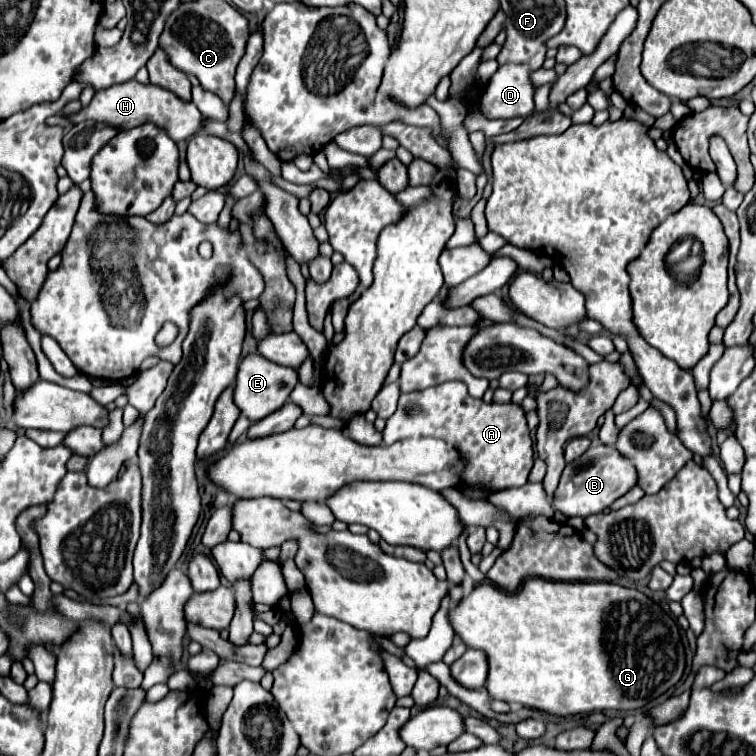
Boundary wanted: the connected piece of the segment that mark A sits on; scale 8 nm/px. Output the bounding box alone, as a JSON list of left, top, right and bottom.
[383,381,533,491]

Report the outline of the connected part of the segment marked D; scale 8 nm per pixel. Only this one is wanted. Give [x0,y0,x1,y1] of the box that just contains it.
[481,63,536,119]

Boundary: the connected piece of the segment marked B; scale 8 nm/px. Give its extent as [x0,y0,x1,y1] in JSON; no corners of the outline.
[551,445,637,517]

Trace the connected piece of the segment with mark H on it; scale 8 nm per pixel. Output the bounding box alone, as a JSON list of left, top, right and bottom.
[69,79,203,143]

